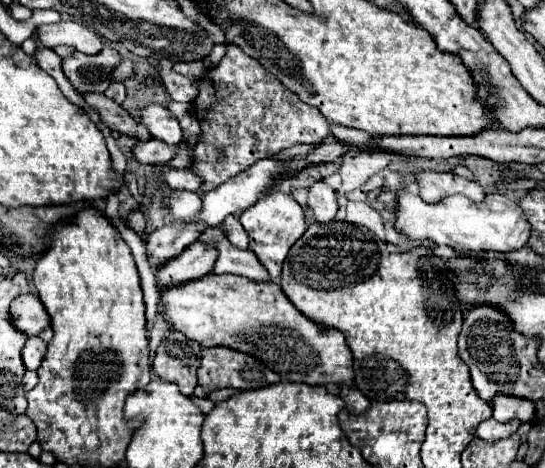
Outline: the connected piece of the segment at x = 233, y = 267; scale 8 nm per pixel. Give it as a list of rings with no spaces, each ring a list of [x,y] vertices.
[[[210,228],[200,236],[202,242],[216,244],[218,248],[218,260],[214,266],[214,274],[236,274],[244,276],[256,282],[266,282],[270,280],[270,274],[266,268],[258,262],[258,258],[250,250],[240,250],[234,248],[226,238],[220,228]]]

